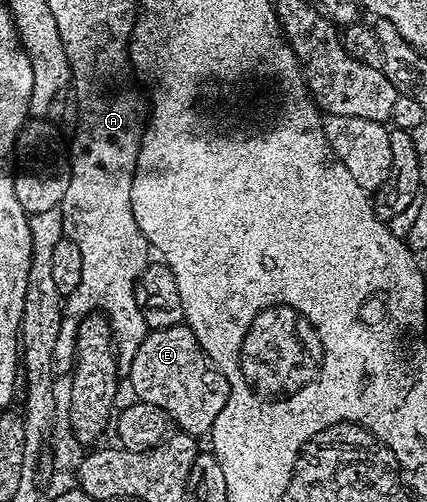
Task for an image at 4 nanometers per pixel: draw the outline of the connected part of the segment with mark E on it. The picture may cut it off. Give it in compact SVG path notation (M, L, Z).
M183 323L154 329L149 331L146 339L142 339L142 347L138 347L138 355L134 355L134 363L126 375L127 384L128 381L132 384L139 400L162 407L162 411L169 413L183 432L197 439L203 438L203 433L204 436L211 434L214 419L218 419L218 411L226 407L228 398L228 378L215 364L190 367L190 357L200 357L203 353L198 339Z

